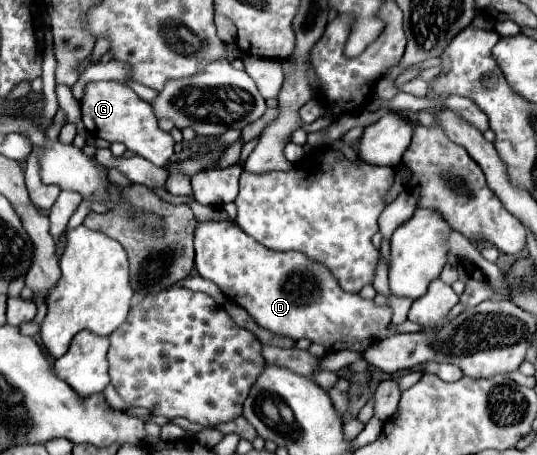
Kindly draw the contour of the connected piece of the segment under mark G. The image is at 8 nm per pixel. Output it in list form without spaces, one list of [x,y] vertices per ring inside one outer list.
[[[97,81],[86,85],[81,99],[82,122],[87,131],[109,142],[123,142],[127,150],[143,156],[155,166],[167,166],[173,156],[173,136],[157,126],[157,118],[149,102],[141,100],[129,86],[115,81]]]

